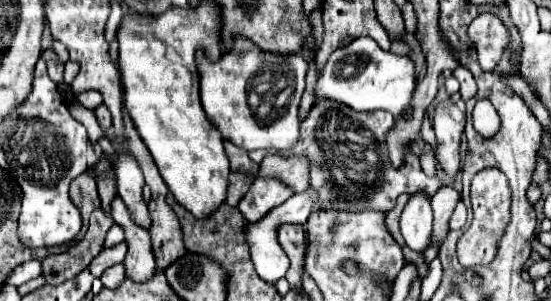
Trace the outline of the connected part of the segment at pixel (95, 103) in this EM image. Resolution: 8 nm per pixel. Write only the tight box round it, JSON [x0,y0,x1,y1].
[76,90,102,110]

